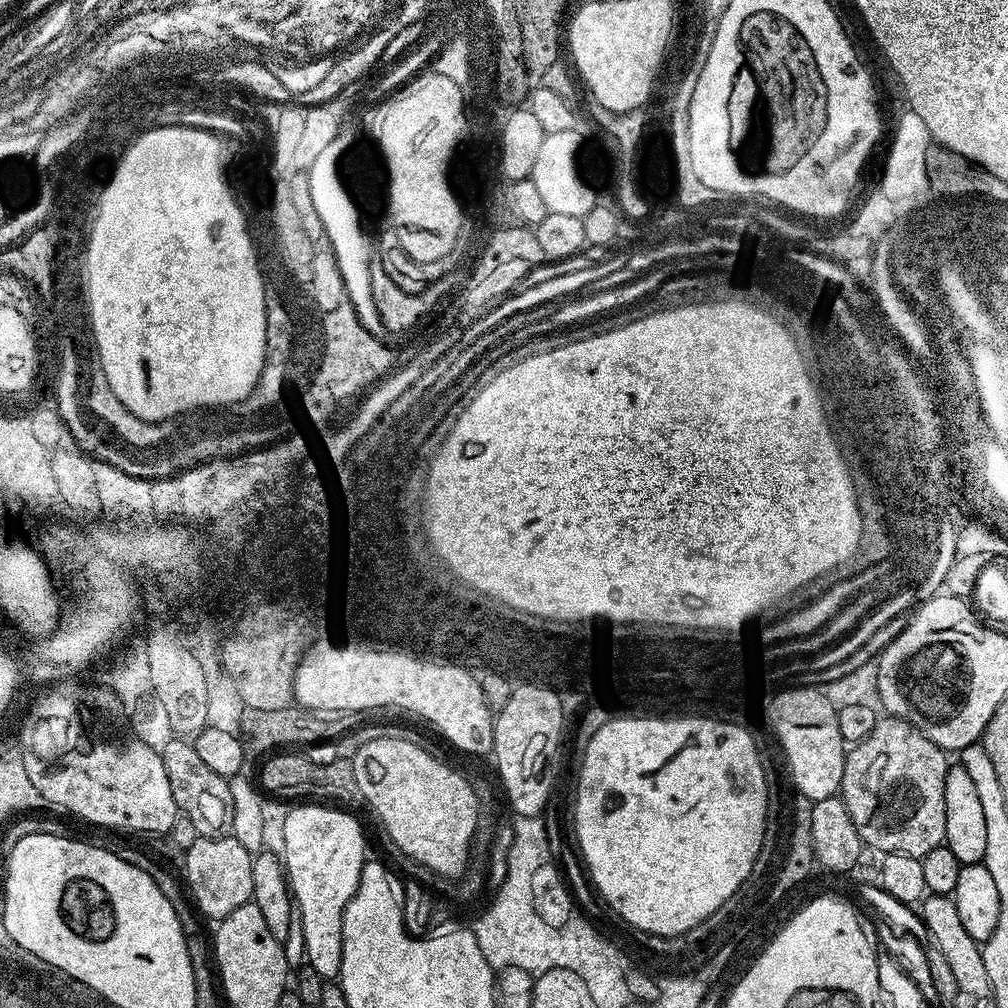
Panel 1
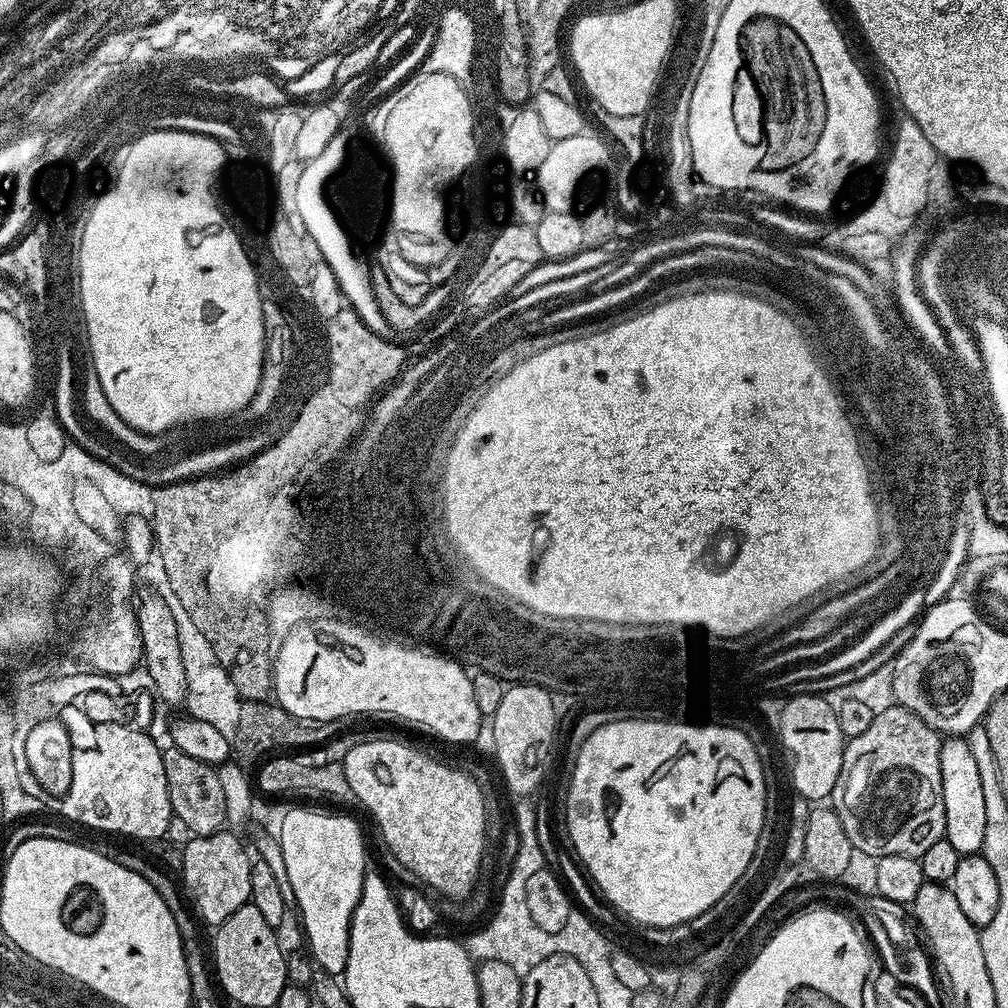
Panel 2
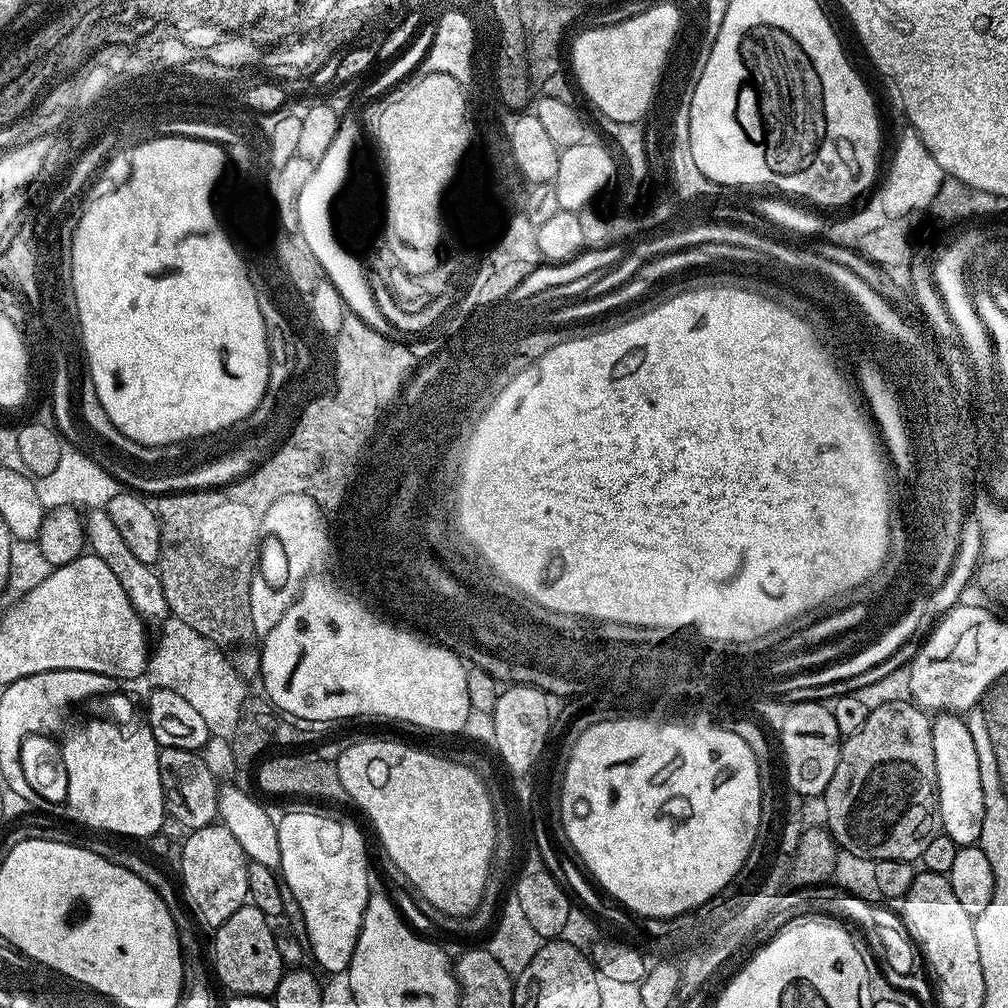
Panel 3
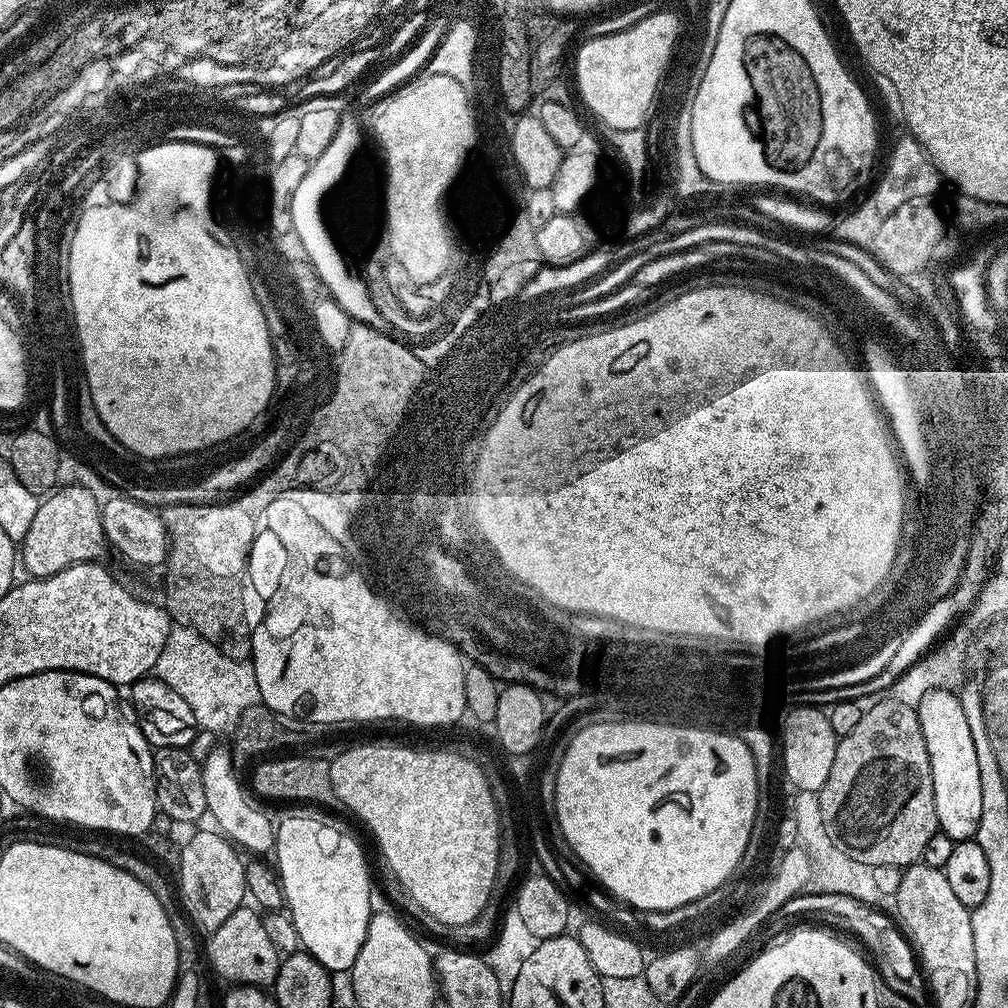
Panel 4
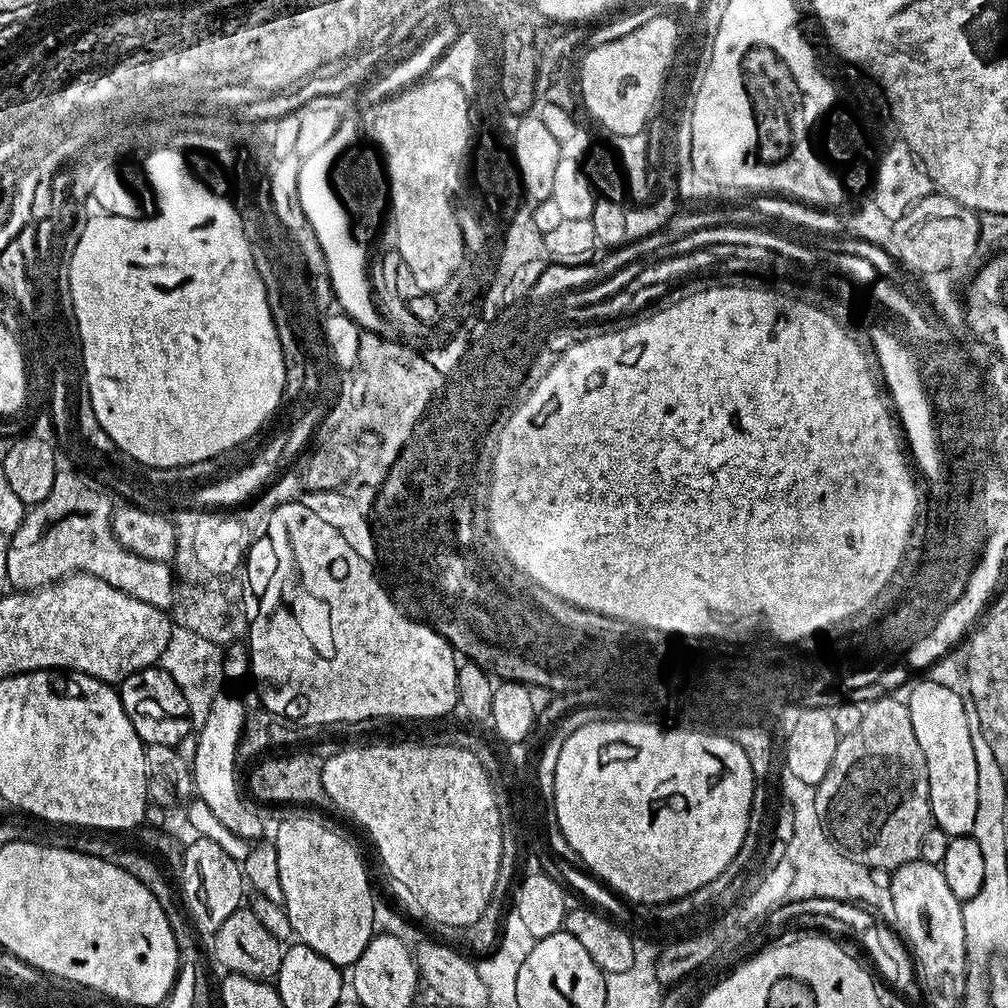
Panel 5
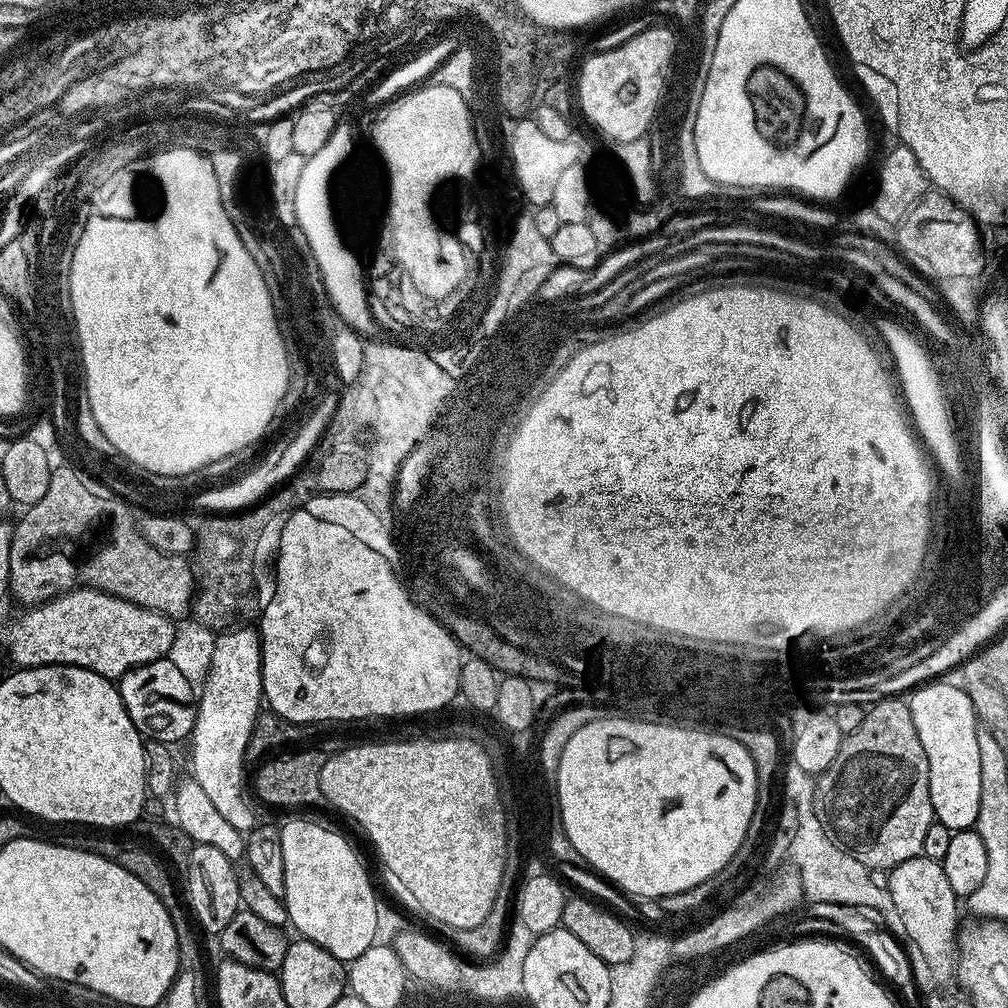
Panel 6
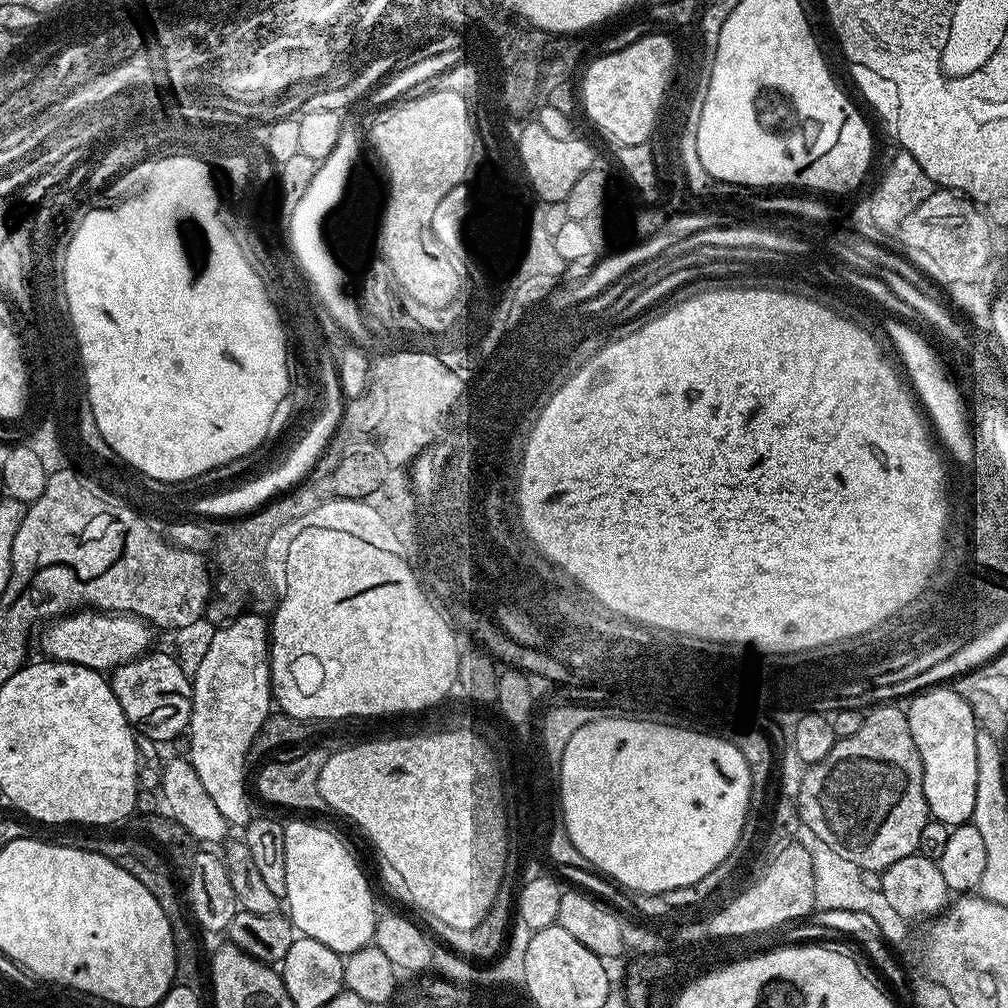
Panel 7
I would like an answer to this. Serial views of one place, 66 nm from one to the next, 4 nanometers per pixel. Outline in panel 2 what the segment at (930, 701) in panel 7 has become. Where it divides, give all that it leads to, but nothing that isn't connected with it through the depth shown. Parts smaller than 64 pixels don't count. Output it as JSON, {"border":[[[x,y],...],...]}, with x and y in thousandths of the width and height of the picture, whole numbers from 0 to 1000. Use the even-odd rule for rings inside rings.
{"border":[[[940,732],[933,740],[935,792],[938,800],[938,830],[953,849],[969,848],[978,831],[978,791],[974,789],[974,772],[970,772],[970,756],[962,748],[959,733]]]}

